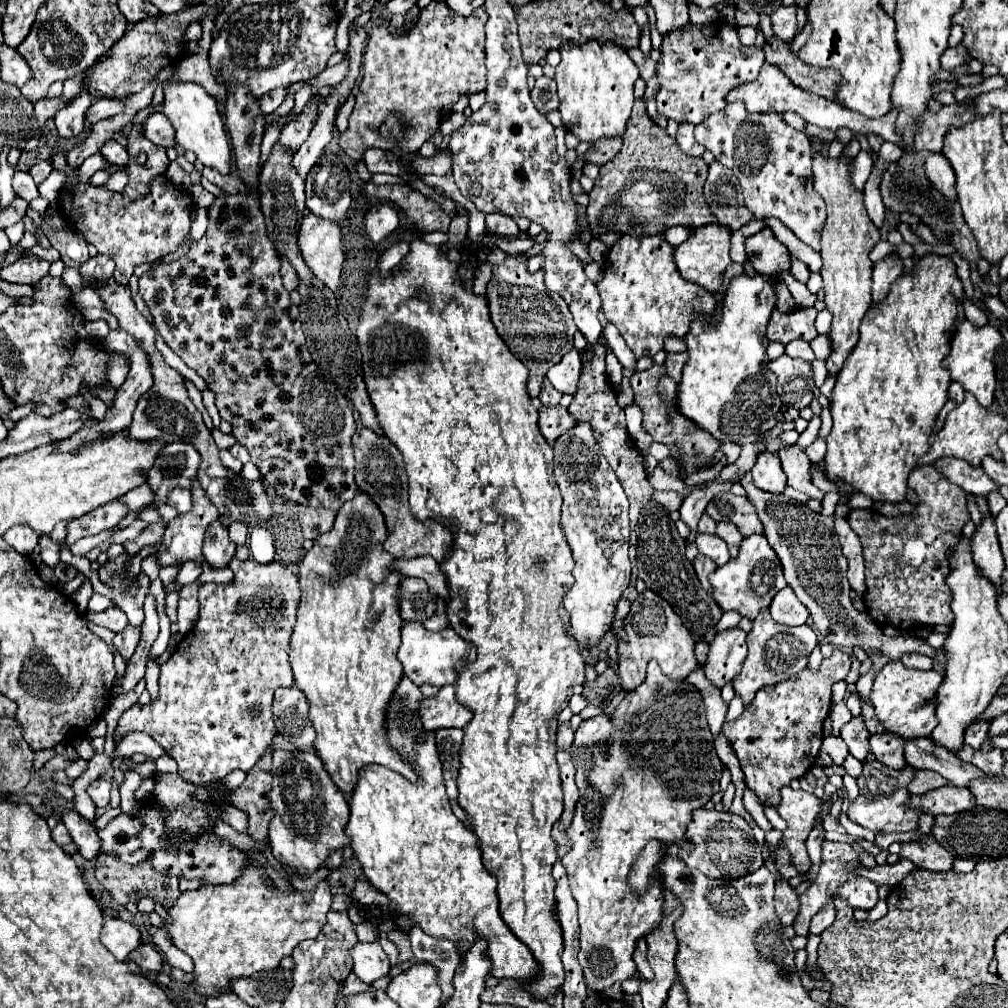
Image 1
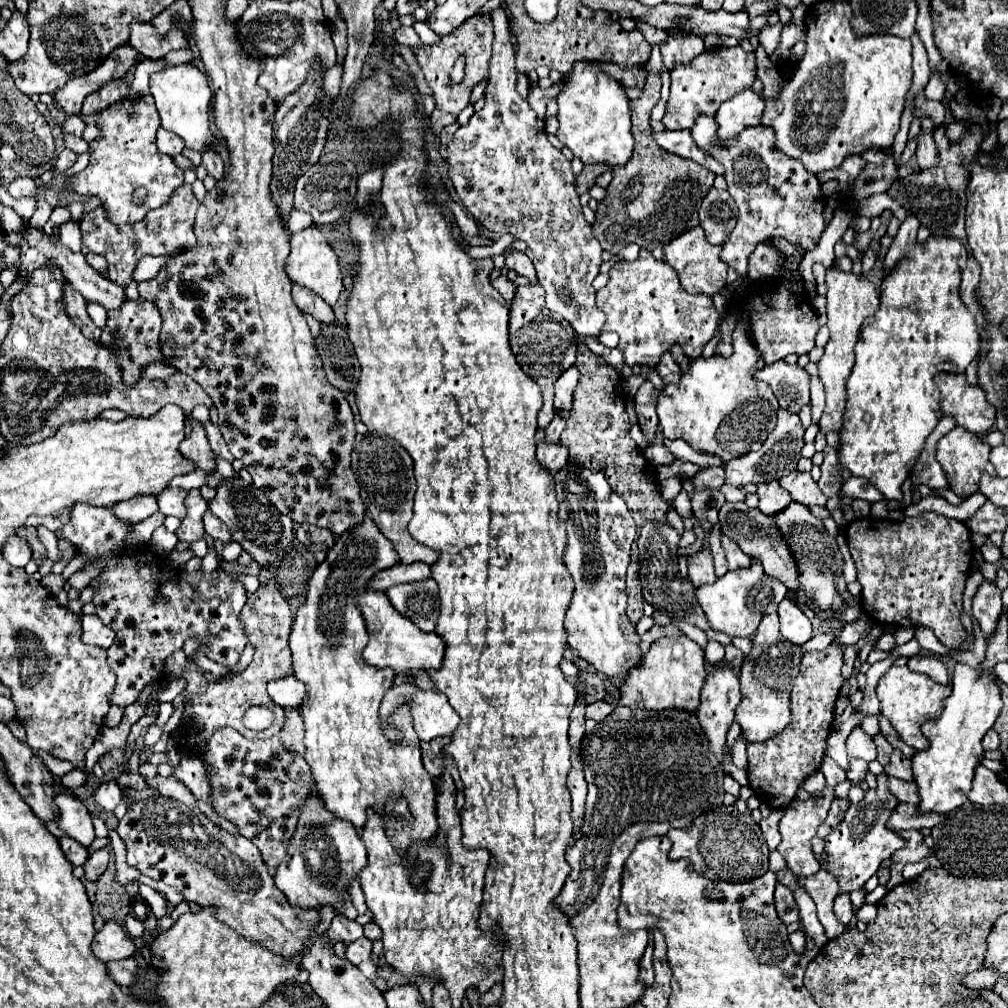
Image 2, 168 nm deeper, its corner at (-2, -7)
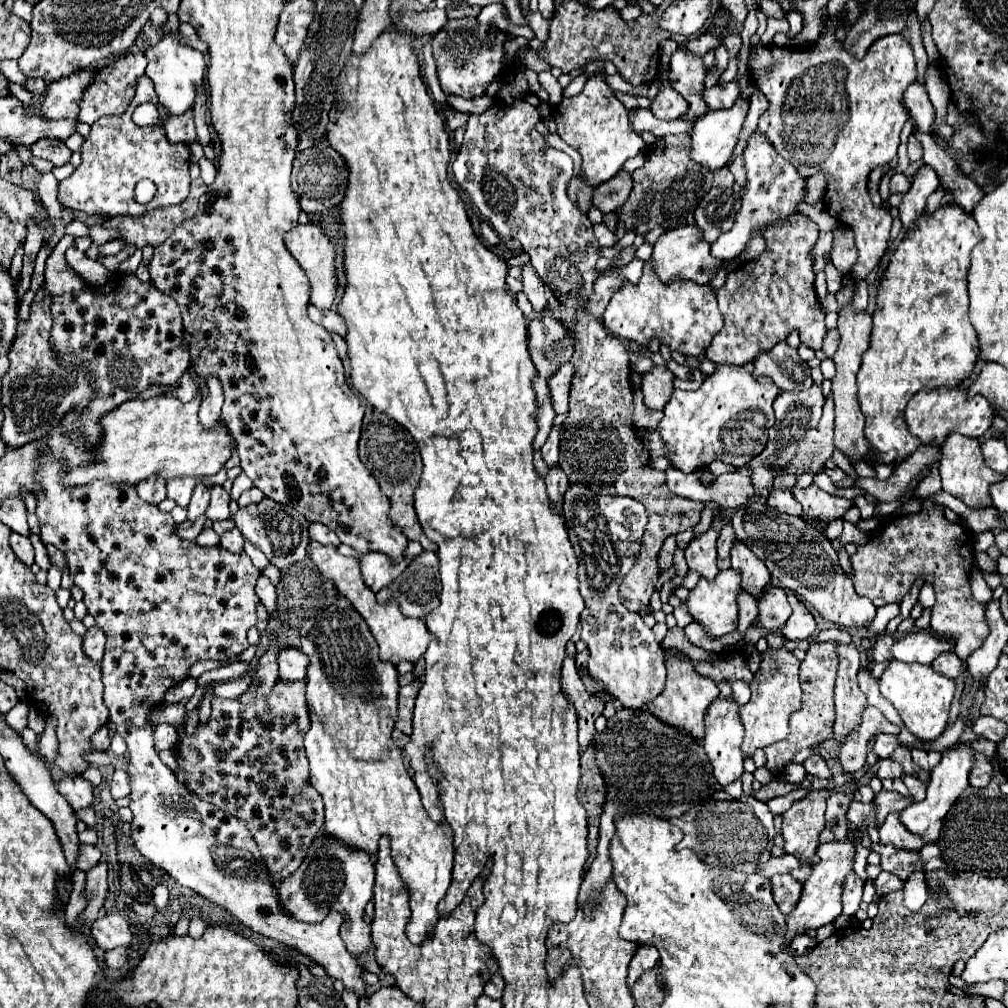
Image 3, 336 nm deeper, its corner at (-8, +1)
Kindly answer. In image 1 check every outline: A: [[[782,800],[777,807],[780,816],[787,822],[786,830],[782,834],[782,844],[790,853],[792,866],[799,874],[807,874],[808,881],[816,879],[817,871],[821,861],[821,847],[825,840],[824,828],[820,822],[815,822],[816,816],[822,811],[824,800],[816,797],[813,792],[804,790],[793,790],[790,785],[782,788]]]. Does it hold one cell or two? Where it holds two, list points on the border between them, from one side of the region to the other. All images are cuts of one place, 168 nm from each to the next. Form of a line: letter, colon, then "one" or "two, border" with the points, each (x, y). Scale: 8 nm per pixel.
A: two, border (815, 822), (806, 839), (806, 851), (810, 860), (807, 873)

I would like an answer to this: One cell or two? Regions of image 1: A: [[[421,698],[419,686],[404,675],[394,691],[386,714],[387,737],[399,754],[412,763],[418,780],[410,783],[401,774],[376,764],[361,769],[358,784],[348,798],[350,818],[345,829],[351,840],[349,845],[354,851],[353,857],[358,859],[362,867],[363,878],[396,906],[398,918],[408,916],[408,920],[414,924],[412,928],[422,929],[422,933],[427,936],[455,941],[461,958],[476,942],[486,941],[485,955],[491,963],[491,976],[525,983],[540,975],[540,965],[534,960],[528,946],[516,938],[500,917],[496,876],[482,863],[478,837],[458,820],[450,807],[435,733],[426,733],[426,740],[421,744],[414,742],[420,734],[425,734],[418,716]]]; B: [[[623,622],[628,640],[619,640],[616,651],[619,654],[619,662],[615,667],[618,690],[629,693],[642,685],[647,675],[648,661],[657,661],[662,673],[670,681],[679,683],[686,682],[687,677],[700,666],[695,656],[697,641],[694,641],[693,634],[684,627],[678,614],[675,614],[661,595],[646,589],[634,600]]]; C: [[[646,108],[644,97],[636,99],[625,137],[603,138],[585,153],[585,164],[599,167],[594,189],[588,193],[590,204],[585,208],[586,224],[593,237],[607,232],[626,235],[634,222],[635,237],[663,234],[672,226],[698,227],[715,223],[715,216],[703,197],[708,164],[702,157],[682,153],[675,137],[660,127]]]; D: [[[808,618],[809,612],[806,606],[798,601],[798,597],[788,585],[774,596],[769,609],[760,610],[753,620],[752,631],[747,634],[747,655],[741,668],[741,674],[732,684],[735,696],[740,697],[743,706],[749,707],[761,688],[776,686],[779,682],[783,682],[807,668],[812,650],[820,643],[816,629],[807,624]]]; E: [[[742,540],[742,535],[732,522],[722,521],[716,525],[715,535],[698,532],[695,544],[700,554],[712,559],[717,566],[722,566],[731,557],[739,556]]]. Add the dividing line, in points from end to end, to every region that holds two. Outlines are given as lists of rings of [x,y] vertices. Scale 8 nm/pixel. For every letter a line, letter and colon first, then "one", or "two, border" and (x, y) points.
A: one
B: one
C: two, border (622, 137), (620, 148), (617, 152), (599, 167)
D: two, border (769, 609), (770, 615), (784, 625), (796, 626), (806, 623)
E: two, border (715, 535), (726, 544), (728, 553), (731, 556)

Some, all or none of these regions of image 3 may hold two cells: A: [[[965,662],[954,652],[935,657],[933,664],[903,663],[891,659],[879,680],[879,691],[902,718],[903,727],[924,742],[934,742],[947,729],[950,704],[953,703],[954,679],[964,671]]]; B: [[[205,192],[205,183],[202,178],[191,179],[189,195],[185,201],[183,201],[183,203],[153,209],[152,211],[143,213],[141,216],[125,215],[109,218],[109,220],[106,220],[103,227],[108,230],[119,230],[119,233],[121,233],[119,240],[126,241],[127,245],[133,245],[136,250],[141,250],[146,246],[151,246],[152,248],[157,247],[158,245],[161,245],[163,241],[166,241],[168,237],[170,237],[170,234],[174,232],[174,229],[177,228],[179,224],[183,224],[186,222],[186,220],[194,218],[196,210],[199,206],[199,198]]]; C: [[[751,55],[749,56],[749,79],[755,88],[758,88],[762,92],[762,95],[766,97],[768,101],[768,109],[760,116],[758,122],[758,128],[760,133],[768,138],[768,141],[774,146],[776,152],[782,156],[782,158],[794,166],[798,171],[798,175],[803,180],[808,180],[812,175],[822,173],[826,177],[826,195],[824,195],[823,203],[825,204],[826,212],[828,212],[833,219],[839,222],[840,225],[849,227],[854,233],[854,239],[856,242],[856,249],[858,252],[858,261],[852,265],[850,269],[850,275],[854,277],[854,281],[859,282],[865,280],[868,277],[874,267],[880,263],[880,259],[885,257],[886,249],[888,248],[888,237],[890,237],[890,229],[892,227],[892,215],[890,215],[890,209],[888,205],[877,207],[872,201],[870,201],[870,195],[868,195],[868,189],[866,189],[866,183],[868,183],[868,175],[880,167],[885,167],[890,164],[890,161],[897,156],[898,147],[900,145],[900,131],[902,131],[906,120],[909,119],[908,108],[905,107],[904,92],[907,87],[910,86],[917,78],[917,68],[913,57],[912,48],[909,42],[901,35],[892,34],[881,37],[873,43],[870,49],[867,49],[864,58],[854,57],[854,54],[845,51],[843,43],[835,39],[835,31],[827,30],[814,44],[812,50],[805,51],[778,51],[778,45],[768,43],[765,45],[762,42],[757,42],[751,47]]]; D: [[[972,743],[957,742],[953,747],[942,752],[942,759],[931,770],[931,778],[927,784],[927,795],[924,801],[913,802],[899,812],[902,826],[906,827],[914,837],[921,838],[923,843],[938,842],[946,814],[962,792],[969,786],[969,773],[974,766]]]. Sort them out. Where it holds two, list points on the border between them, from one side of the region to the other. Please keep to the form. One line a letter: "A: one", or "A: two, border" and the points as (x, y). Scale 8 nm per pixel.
A: two, border (930, 666), (942, 674), (953, 680)
B: one
C: one
D: one

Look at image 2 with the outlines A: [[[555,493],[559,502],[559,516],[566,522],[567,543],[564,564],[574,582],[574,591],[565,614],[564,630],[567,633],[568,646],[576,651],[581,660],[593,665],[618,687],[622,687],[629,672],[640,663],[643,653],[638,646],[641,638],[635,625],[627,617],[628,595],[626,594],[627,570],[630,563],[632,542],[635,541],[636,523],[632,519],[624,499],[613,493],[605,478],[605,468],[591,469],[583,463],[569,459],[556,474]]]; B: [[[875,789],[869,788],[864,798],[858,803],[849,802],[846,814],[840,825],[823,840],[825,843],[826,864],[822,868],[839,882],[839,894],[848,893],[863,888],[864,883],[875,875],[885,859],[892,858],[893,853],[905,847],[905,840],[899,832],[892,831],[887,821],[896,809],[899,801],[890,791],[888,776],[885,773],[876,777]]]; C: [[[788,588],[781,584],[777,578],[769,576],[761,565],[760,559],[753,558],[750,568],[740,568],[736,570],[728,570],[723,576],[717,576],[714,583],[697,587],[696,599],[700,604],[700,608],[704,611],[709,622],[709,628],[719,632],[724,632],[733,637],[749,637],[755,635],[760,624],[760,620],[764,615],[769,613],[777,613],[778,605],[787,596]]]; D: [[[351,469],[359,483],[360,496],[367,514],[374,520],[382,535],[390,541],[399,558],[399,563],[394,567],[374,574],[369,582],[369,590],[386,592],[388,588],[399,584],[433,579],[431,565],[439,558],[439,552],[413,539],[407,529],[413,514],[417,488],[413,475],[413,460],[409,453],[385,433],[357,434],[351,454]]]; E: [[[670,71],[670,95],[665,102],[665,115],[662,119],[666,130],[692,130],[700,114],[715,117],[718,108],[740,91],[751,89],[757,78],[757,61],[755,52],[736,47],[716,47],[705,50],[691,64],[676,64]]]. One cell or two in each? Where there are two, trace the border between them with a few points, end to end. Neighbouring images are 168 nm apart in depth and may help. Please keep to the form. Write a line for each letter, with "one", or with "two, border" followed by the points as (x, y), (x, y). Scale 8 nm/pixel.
A: one
B: one
C: one
D: two, border (399, 563), (411, 563), (414, 560), (421, 560), (430, 565)
E: one

